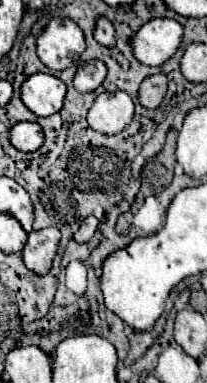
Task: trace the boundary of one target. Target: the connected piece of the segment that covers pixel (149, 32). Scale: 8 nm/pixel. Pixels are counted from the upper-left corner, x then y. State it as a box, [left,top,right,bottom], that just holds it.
[132,18,182,66]

